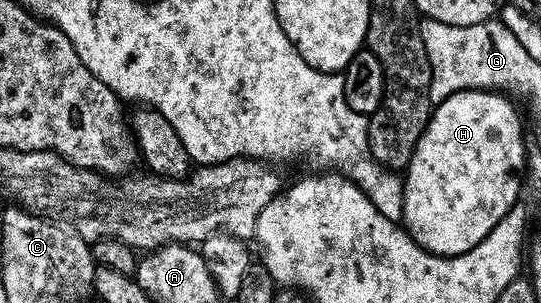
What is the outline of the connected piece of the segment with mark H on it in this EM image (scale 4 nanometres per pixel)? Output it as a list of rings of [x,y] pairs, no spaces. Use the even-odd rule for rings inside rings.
[[[464,89],[460,93],[449,95],[444,101],[438,102],[434,106],[431,120],[428,121],[421,139],[411,156],[411,162],[407,164],[405,176],[403,177],[403,220],[401,222],[407,234],[421,246],[426,253],[432,253],[438,257],[456,257],[462,253],[469,252],[473,247],[477,247],[489,235],[493,227],[503,216],[516,204],[519,197],[519,168],[523,165],[523,133],[519,130],[519,117],[515,114],[515,109],[506,101],[506,96],[495,91],[484,91],[482,89]]]

